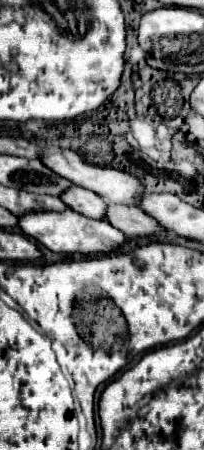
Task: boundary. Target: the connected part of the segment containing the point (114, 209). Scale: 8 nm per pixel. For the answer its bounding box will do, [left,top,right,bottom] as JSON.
[107,205,165,239]

